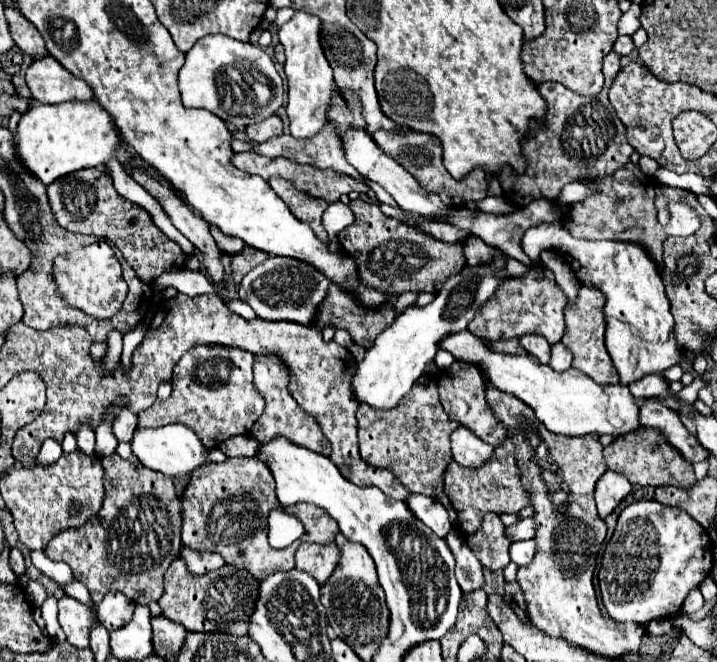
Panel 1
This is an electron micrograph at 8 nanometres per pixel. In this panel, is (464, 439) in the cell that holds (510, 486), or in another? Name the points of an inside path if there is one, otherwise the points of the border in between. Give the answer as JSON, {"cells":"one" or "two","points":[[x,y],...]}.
{"cells":"two","points":[[453,460],[456,461],[456,463],[459,463],[461,466],[477,469],[478,467],[484,465],[484,463],[487,463],[492,458],[495,448]]}

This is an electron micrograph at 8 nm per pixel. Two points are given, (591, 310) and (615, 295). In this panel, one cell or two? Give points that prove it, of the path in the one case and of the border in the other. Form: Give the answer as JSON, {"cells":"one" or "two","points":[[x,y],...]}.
{"cells":"two","points":[[583,286],[595,287],[601,291],[601,294],[605,295],[605,305],[603,308],[605,344],[619,375],[619,382]]}

